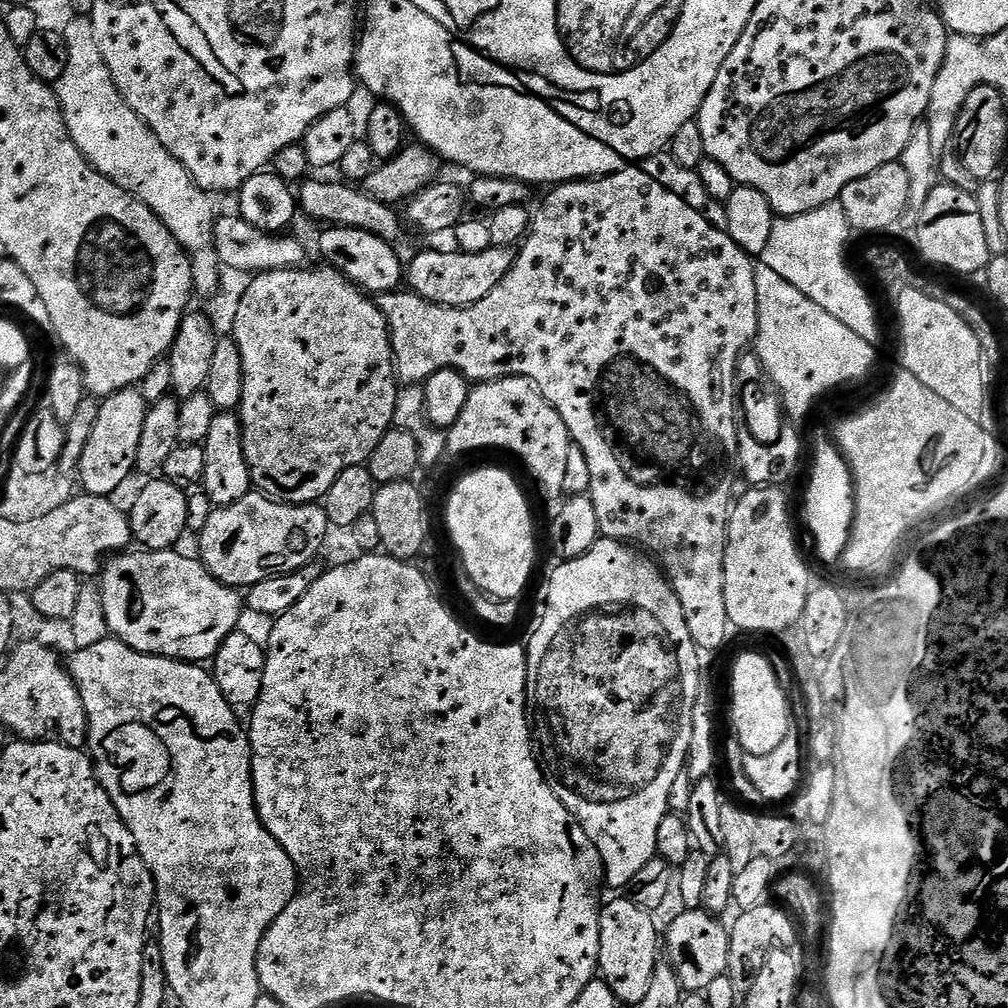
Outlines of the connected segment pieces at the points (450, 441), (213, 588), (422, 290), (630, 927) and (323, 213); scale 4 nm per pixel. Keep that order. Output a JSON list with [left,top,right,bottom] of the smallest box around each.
[[446,376,572,501],[98,549,244,664],[406,247,518,308],[598,898,658,1006],[298,179,405,245]]

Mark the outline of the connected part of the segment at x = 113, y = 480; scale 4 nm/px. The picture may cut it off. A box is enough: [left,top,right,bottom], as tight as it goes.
[78,387,149,497]

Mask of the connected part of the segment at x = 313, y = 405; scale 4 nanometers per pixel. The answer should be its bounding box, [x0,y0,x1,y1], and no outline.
[230,266,398,504]

